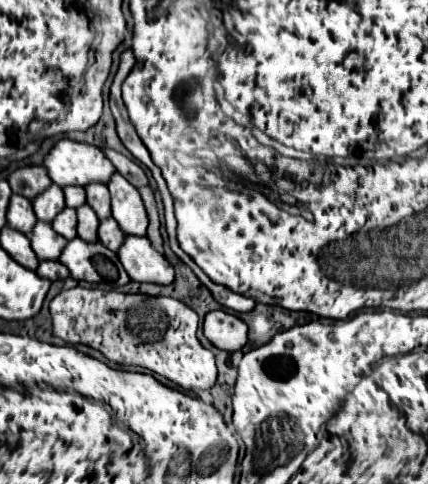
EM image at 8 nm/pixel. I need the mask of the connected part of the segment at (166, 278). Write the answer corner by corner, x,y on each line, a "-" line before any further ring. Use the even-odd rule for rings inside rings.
127,235
117,255
131,281
171,285
175,279
171,263
151,247
147,237

